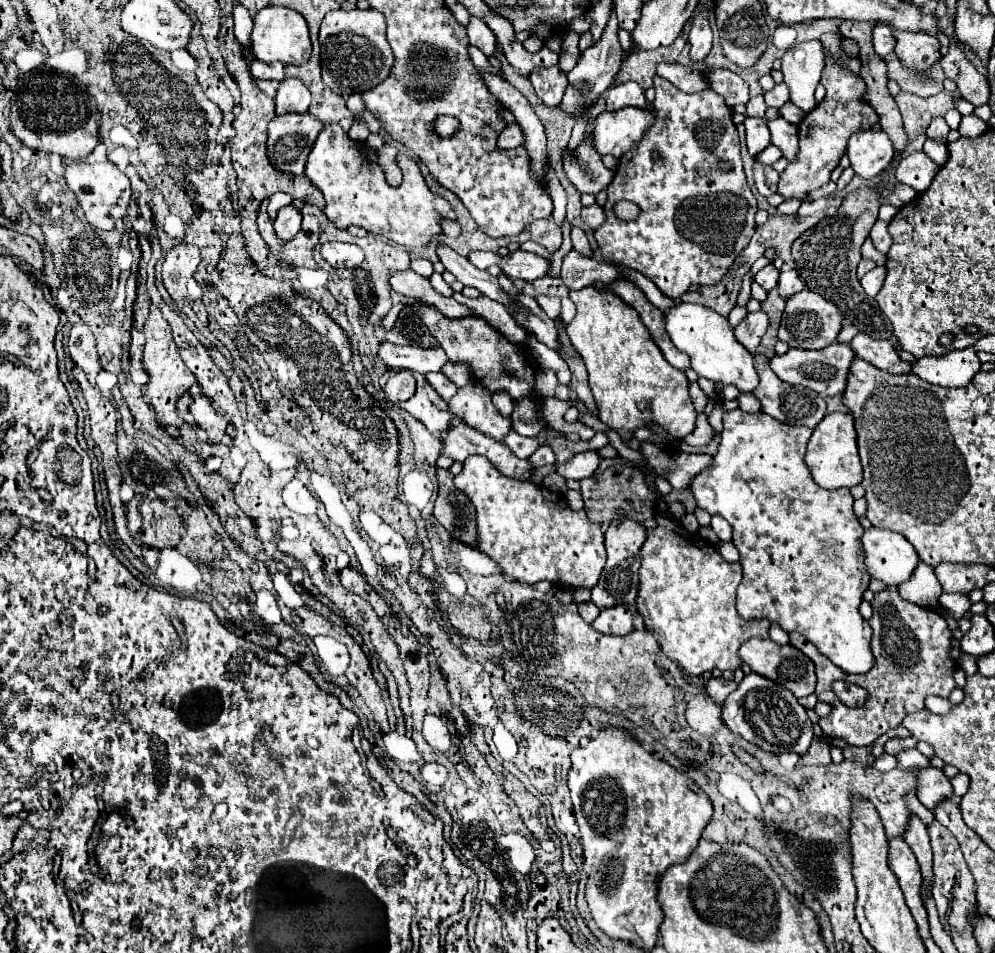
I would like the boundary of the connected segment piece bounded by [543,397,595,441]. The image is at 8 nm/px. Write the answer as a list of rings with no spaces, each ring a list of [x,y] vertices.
[[[545,397],[545,399],[543,399],[543,419],[545,419],[545,423],[547,423],[551,429],[555,429],[555,431],[559,431],[559,433],[563,433],[563,435],[577,433],[577,435],[581,437],[581,441],[589,441],[589,439],[593,439],[595,429],[591,429],[591,427],[587,427],[587,425],[583,425],[583,423],[579,423],[579,421],[577,421],[577,423],[567,423],[567,421],[563,419],[563,415],[565,415],[573,404],[574,402],[561,401],[555,399],[555,397]]]

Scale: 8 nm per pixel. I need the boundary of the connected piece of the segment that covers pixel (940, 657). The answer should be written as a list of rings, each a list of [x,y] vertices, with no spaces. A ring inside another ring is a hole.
[[[885,587],[885,591],[877,593],[871,601],[871,607],[873,617],[869,619],[869,625],[873,627],[871,649],[875,655],[875,667],[865,675],[843,673],[839,667],[827,661],[827,657],[821,657],[821,653],[809,639],[801,637],[799,633],[789,635],[791,645],[797,647],[815,663],[817,673],[815,695],[819,697],[819,701],[827,701],[835,707],[831,715],[819,719],[819,727],[823,729],[823,733],[839,737],[853,747],[869,747],[889,729],[899,727],[909,713],[921,711],[925,707],[927,695],[949,697],[949,693],[955,689],[953,671],[957,665],[949,655],[951,631],[947,629],[947,621],[939,613],[901,599],[897,587]],[[837,679],[851,681],[869,691],[869,701],[865,703],[863,709],[845,709],[837,701],[837,697],[831,693],[831,683]]]

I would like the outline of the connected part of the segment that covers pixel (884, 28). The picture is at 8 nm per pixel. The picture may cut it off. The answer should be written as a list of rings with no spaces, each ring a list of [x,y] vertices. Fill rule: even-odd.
[[[875,25],[875,29],[873,29],[873,47],[881,57],[893,53],[893,43],[895,43],[895,37],[893,37],[889,25]]]

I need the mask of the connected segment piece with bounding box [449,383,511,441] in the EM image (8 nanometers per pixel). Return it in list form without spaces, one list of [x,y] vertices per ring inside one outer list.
[[[467,383],[449,401],[449,411],[465,425],[501,441],[511,429],[511,421],[501,417],[491,403],[491,393],[479,383]]]

